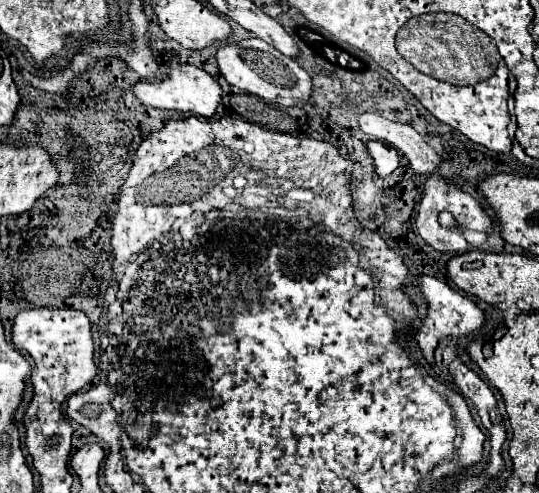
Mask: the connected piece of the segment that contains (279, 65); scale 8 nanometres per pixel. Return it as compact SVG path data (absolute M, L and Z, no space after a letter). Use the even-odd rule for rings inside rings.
M246 37L232 45L222 45L216 51L216 63L220 75L234 87L242 89L244 93L262 97L264 101L278 103L282 107L300 105L300 101L308 101L312 93L312 79L310 75L292 59L282 55L278 49L270 47L266 41L258 37Z

